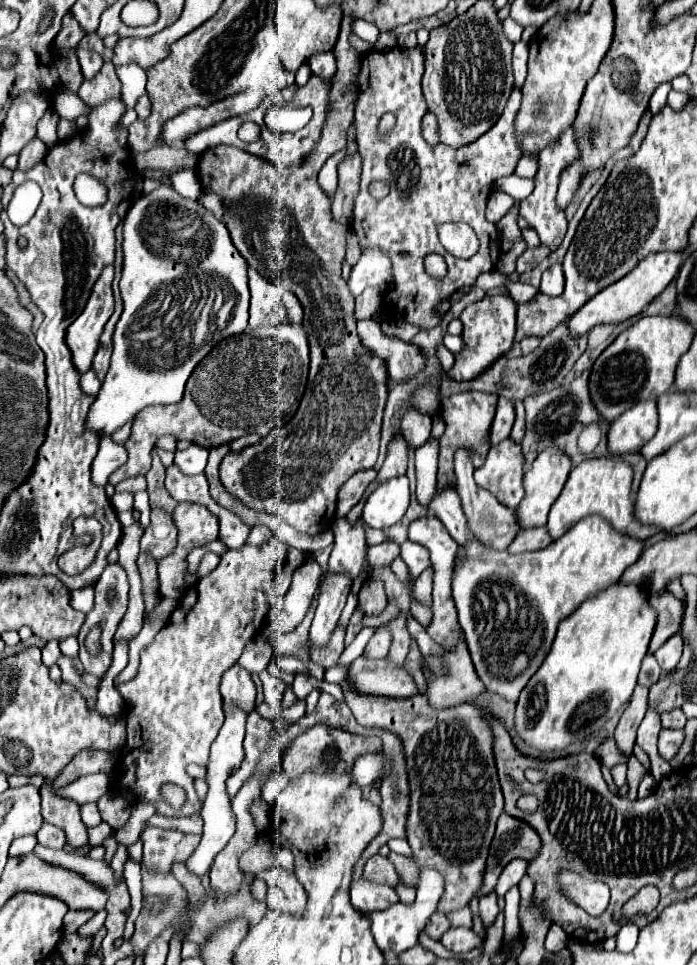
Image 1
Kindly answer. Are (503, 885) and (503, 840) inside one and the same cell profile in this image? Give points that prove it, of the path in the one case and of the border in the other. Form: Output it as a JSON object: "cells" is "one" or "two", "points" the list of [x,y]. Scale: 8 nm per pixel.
{"cells":"two","points":[[495,892],[495,886],[500,873],[512,859],[521,857],[522,859],[529,860]]}

